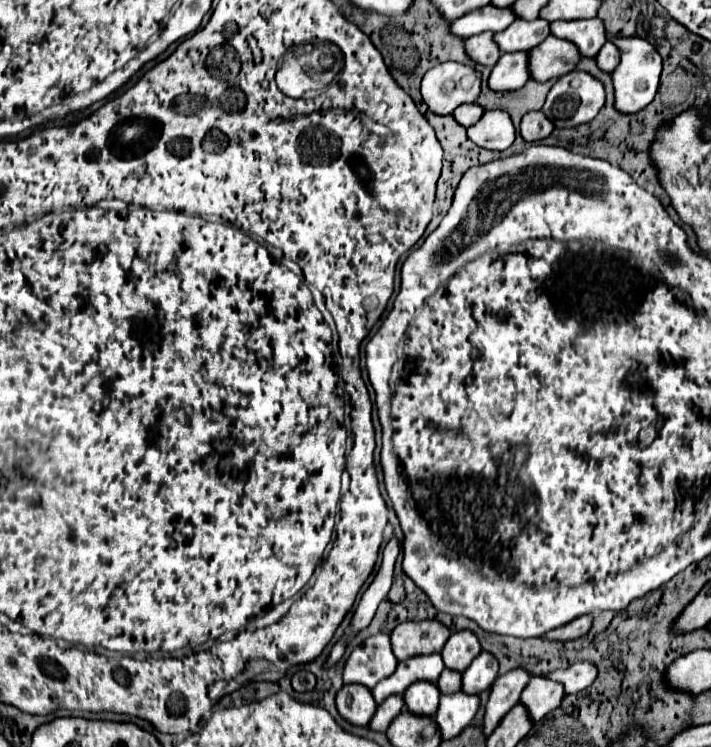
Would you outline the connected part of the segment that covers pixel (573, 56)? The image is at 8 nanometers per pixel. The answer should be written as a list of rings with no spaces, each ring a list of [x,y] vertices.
[[[548,36],[540,46],[532,52],[532,78],[538,82],[546,82],[550,78],[558,78],[568,74],[580,62],[580,50],[562,38]]]

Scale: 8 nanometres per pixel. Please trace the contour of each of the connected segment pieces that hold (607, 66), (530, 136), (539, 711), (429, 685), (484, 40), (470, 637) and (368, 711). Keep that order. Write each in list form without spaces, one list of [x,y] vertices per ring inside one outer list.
[[[608,40],[608,42],[602,46],[602,50],[598,52],[596,62],[598,62],[598,66],[600,66],[604,72],[612,72],[612,70],[618,66],[618,62],[620,62],[620,50],[618,50],[618,46]]]
[[[528,112],[522,116],[522,122],[520,122],[520,134],[526,142],[536,142],[536,140],[542,140],[546,138],[550,132],[554,130],[554,124],[540,112]]]
[[[536,674],[536,676],[530,678],[530,682],[524,688],[520,700],[528,708],[530,718],[534,722],[538,722],[550,710],[560,706],[562,698],[564,698],[564,686],[560,682],[554,682],[544,674]]]
[[[418,680],[410,684],[404,692],[406,708],[418,716],[434,716],[440,702],[440,690],[434,682]]]
[[[482,32],[482,34],[476,34],[476,36],[470,36],[466,40],[466,50],[468,50],[468,56],[478,62],[478,64],[486,64],[486,66],[494,66],[502,54],[500,46],[496,44],[494,40],[494,34],[492,32]]]
[[[460,630],[460,632],[452,632],[452,636],[448,638],[448,642],[440,654],[444,658],[446,668],[464,672],[480,652],[482,652],[482,648],[480,648],[476,634],[468,632],[468,630]]]
[[[346,684],[336,694],[336,708],[340,716],[358,726],[366,726],[372,720],[376,706],[372,692],[360,684]]]

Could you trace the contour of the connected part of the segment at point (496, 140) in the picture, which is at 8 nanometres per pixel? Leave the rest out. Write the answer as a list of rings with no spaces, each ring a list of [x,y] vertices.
[[[486,110],[480,122],[468,128],[474,144],[488,150],[506,150],[514,142],[514,126],[504,110]]]

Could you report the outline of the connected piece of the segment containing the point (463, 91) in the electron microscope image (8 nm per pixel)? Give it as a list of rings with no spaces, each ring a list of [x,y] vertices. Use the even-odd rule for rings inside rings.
[[[442,62],[422,78],[422,98],[434,114],[452,114],[460,104],[476,102],[482,74],[468,64]]]

